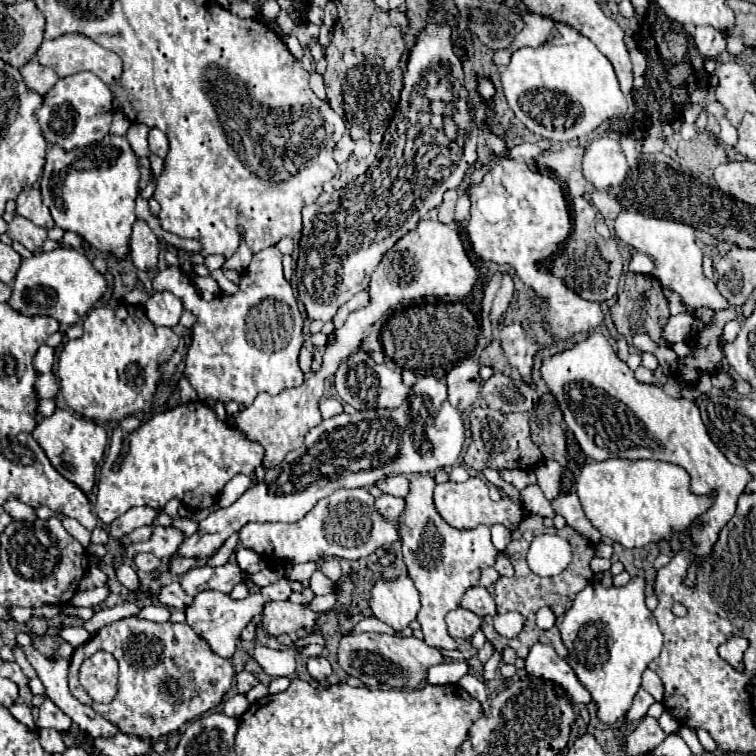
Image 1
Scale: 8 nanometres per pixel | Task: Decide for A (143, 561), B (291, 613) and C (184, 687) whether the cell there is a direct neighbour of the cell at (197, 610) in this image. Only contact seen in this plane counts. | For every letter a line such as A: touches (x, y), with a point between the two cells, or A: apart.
A: apart
B: touches (271, 601)
C: touches (206, 642)

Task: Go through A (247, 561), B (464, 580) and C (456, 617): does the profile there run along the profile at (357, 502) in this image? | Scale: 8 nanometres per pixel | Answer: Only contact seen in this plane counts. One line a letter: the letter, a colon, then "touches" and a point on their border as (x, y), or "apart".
A: touches (256, 553)
B: touches (397, 530)
C: apart

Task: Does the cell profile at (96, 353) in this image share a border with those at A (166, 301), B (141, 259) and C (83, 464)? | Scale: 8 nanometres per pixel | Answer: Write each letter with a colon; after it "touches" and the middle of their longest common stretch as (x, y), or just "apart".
A: touches (151, 321)
B: apart
C: touches (86, 417)

